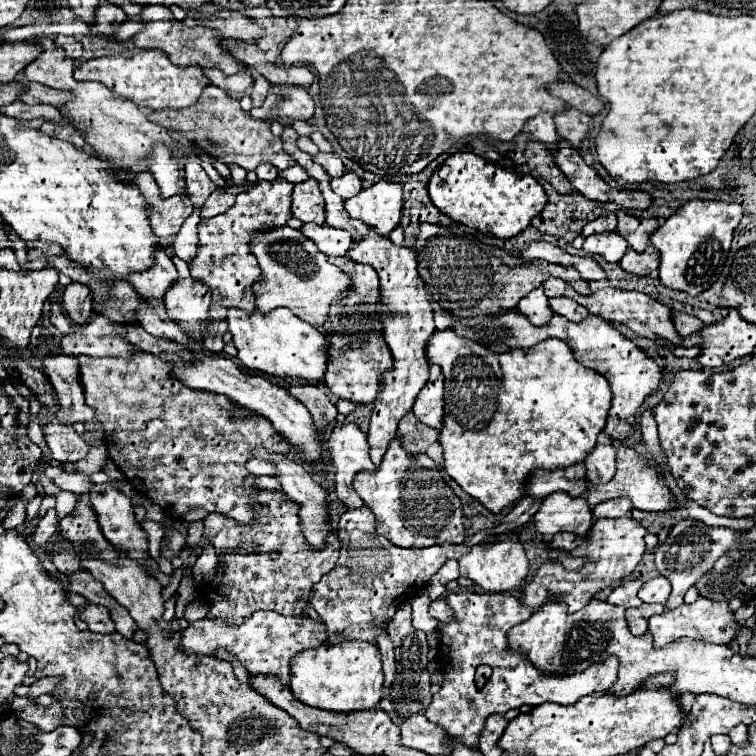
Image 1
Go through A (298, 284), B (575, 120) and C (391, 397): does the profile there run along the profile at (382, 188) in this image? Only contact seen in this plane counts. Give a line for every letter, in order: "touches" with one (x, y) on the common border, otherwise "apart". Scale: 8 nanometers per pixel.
A: apart
B: apart
C: touches (377, 231)

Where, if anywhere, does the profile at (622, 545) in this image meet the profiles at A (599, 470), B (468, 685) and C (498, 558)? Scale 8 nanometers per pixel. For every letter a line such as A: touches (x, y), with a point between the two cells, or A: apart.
A: apart
B: touches (523, 603)
C: touches (525, 581)

